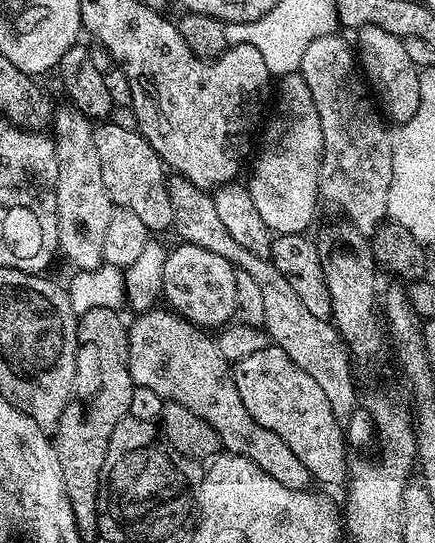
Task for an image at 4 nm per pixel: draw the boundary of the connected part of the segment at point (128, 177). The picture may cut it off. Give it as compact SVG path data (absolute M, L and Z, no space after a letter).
M98 123L94 125L94 138L96 139L96 152L100 158L100 172L104 174L104 187L108 187L108 195L111 201L119 209L133 211L142 222L144 227L151 231L158 229L169 230L174 223L172 215L172 199L168 195L168 177L164 172L161 157L158 152L144 140L137 128L126 125L106 125L110 123Z

